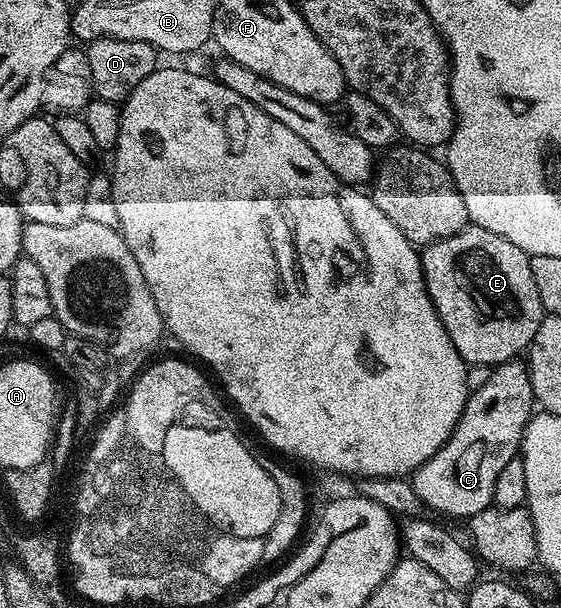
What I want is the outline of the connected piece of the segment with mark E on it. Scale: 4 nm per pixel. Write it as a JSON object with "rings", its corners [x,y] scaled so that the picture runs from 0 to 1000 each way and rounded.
{"rings":[[[834,372],[800,391],[783,395],[777,401],[759,403],[759,406],[752,410],[750,426],[754,429],[754,462],[761,472],[765,490],[779,510],[779,516],[786,523],[793,543],[800,549],[807,569],[815,569],[815,582],[822,582],[822,589],[834,602],[847,602],[847,599],[868,599],[866,602],[898,599],[909,592],[930,587],[934,581],[938,581],[950,563],[950,549],[957,549],[957,536],[964,536],[971,518],[968,505],[964,503],[964,488],[957,485],[957,470],[950,464],[947,421],[943,419],[941,410],[922,405],[918,396],[907,393],[902,385],[881,382],[873,372]]]}

